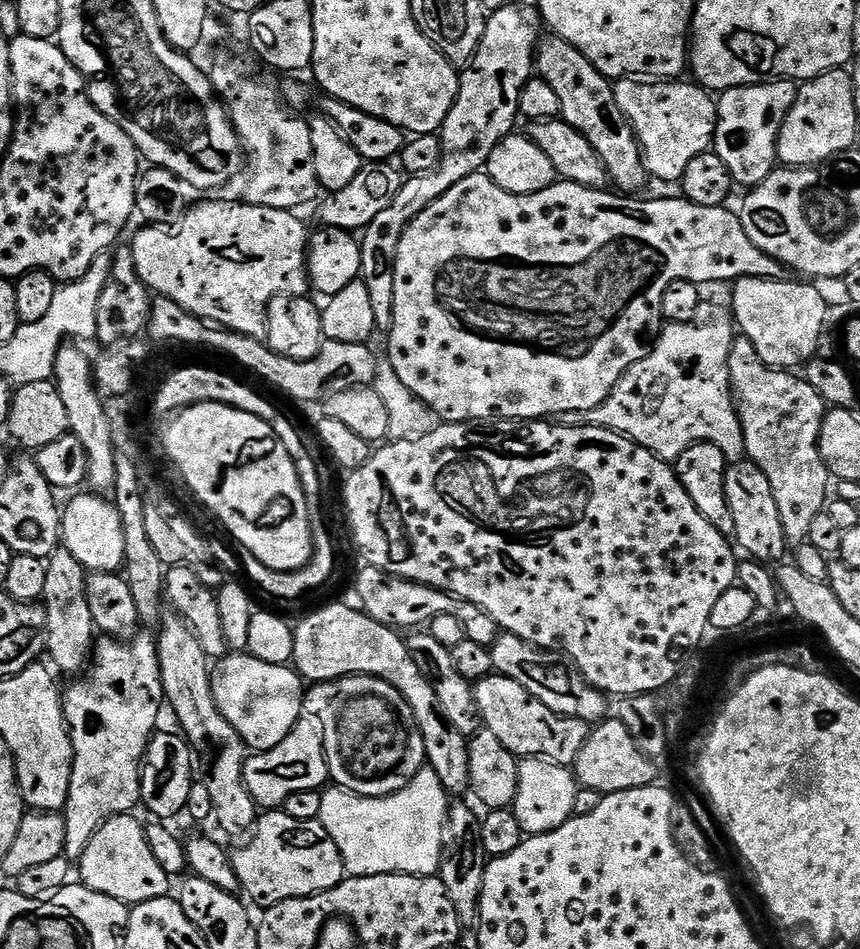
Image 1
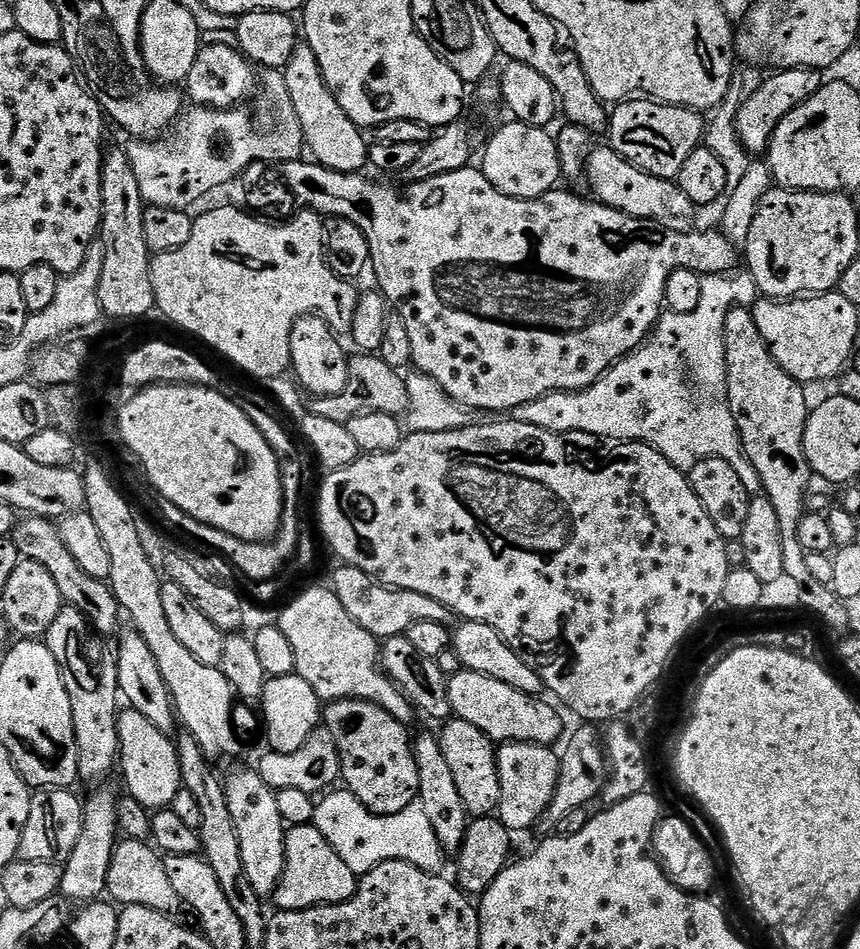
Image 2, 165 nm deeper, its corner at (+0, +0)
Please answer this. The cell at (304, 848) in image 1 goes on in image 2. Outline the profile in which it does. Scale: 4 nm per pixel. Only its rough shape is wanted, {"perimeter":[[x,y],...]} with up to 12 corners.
{"perimeter":[[315,824],[285,831],[279,911],[341,904],[352,872]]}

